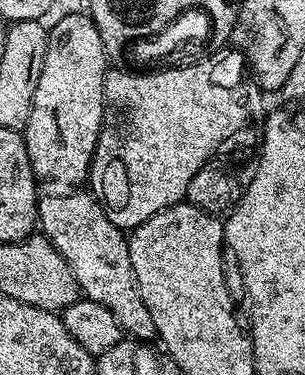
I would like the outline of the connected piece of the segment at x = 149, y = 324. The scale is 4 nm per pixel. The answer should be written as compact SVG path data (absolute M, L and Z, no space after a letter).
M84 193L84 195L40 194L37 223L42 234L50 239L52 245L66 259L74 260L75 255L83 255L80 257L79 263L77 259L77 278L79 290L86 298L105 305L105 309L109 309L113 313L113 317L117 317L117 325L120 329L130 338L136 341L154 340L156 338L153 317L149 317L149 309L145 309L145 301L141 301L141 293L135 280L133 261L129 257L129 249L127 248L128 236L117 225L113 225L113 221L109 221L109 217L105 217L105 209L94 195L90 193Z

